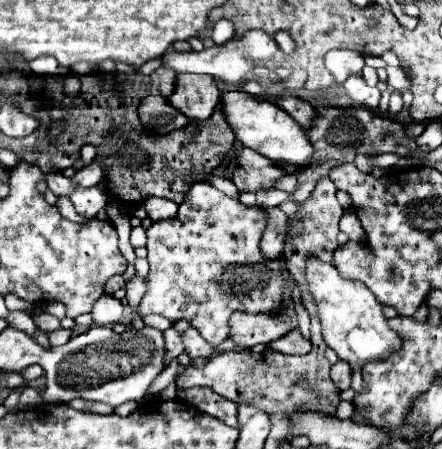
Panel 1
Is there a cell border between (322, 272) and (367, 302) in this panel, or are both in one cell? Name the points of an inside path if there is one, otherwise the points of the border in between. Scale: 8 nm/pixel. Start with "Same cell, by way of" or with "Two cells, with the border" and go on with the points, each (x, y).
Same cell, by way of (345, 290)

